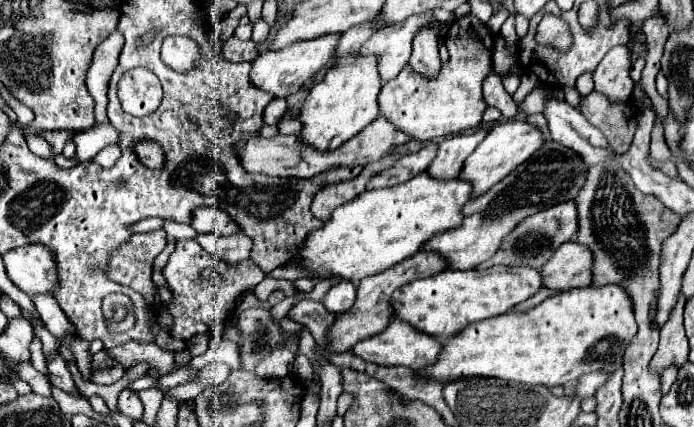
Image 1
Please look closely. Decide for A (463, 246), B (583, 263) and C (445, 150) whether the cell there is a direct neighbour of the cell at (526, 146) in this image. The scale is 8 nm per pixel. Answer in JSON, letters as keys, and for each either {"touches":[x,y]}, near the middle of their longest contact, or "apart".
{"A":{"touches":[507,174]},"B":"apart","C":{"touches":[472,152]}}

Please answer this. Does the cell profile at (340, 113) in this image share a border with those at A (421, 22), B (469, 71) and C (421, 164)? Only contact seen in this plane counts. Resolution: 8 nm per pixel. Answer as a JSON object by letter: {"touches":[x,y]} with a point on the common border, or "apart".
{"A":{"touches":[376,63]},"B":{"touches":[377,98]},"C":"apart"}

